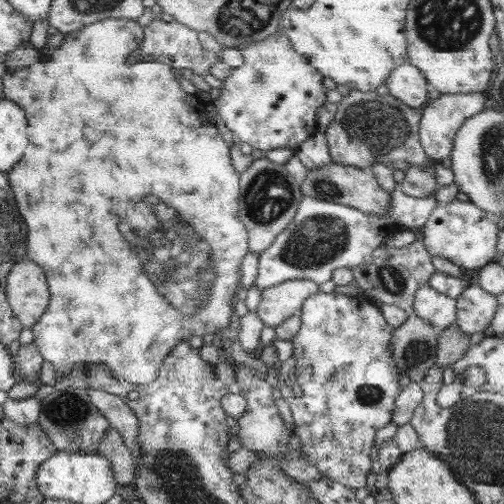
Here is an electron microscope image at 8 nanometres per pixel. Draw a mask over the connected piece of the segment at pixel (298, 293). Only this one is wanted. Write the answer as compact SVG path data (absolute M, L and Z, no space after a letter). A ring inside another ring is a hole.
M305 279L284 280L261 291L255 316L264 326L276 327L296 314L303 300L317 292L317 284Z

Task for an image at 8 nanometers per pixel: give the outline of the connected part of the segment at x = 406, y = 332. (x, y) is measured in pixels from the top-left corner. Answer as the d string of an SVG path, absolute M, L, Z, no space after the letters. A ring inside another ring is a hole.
M409 314L391 333L389 344L393 347L393 363L399 374L409 374L413 366L427 362L436 352L437 330L425 319Z

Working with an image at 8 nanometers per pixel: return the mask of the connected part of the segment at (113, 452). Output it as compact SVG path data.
M111 426L101 441L100 452L108 456L113 463L113 472L116 473L117 483L129 484L133 482L136 474L135 461L131 450L127 448L123 434L117 428Z

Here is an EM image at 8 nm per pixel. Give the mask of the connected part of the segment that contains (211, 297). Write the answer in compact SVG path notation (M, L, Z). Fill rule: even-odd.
M110 18L97 21L96 23L89 24L89 26L82 28L80 31L66 34L60 46L50 53L50 58L45 58L41 62L37 62L37 64L33 64L33 66L30 67L15 70L8 69L7 73L1 77L3 83L3 96L17 102L17 104L26 111L28 117L31 144L29 144L29 148L27 148L27 152L25 152L25 160L22 159L17 163L16 166L13 167L13 170L8 172L8 177L13 193L15 193L15 199L17 199L20 215L25 216L25 222L29 224L28 258L31 258L33 262L40 265L41 262L43 262L42 267L48 277L48 284L50 292L52 293L52 299L50 300L48 310L45 311L43 316L41 316L40 322L32 328L34 335L33 342L39 347L43 359L52 364L53 370L63 374L63 383L67 374L73 370L73 366L79 363L86 367L95 363L105 364L109 367L109 371L113 373L113 376L117 376L117 378L121 380L129 380L131 384L145 385L152 383L159 376L164 361L168 359L172 353L173 347L177 346L177 343L183 341L183 339L190 339L191 336L201 337L205 333L215 334L225 328L225 324L227 324L227 320L229 320L229 316L231 316L231 304L235 303L231 298L233 298L233 294L235 294L237 288L239 288L239 264L241 264L243 255L248 251L248 230L245 229L239 216L240 174L237 174L237 171L233 169L233 165L229 162L229 154L227 154L229 148L227 148L227 144L221 140L219 131L215 129L215 126L210 124L208 115L205 111L206 105L197 99L196 94L187 94L187 92L179 86L179 80L175 78L177 71L173 67L170 67L169 64L162 63L161 61L145 61L143 60L143 57L140 56L141 46L143 46L145 40L144 27L145 26L139 23L138 20L131 19ZM129 200L133 200L133 204L129 204L129 216L125 216L125 204L127 204ZM121 218L125 218L125 236L129 236L129 242L125 240L125 236L123 236L121 230L119 230L119 222L121 222Z

